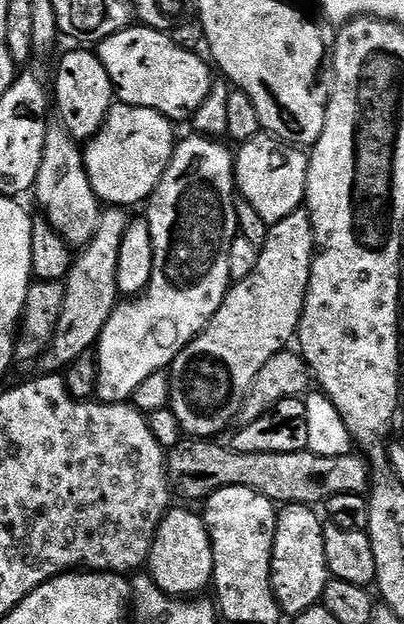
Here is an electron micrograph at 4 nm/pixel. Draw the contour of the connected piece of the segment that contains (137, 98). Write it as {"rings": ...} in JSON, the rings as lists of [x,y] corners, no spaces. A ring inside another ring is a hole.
{"rings":[[[137,23],[100,41],[95,52],[103,67],[107,67],[120,104],[154,109],[174,123],[188,122],[203,99],[207,99],[215,73],[204,56],[176,45],[169,36],[168,32]]]}

